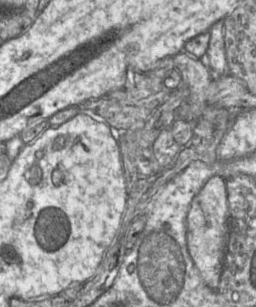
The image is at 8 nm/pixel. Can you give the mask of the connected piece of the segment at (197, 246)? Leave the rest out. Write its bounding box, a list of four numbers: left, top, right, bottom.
[186,176,229,291]

